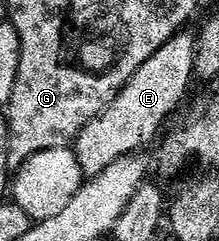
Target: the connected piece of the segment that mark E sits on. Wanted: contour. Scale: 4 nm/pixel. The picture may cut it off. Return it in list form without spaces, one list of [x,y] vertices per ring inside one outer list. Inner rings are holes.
[[[180,31],[168,44],[163,44],[137,69],[109,108],[82,129],[75,150],[86,178],[99,176],[106,167],[140,152],[139,149],[160,136],[161,125],[184,101],[195,79],[197,37],[194,32],[187,32],[191,31]]]

